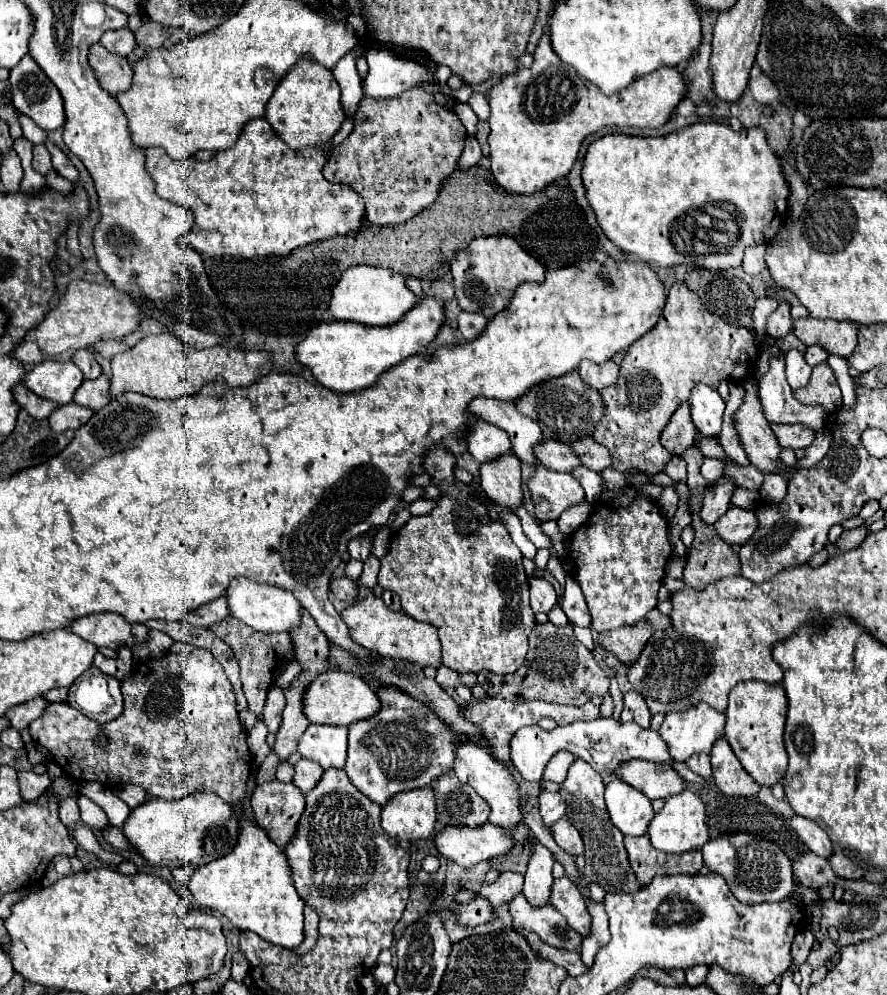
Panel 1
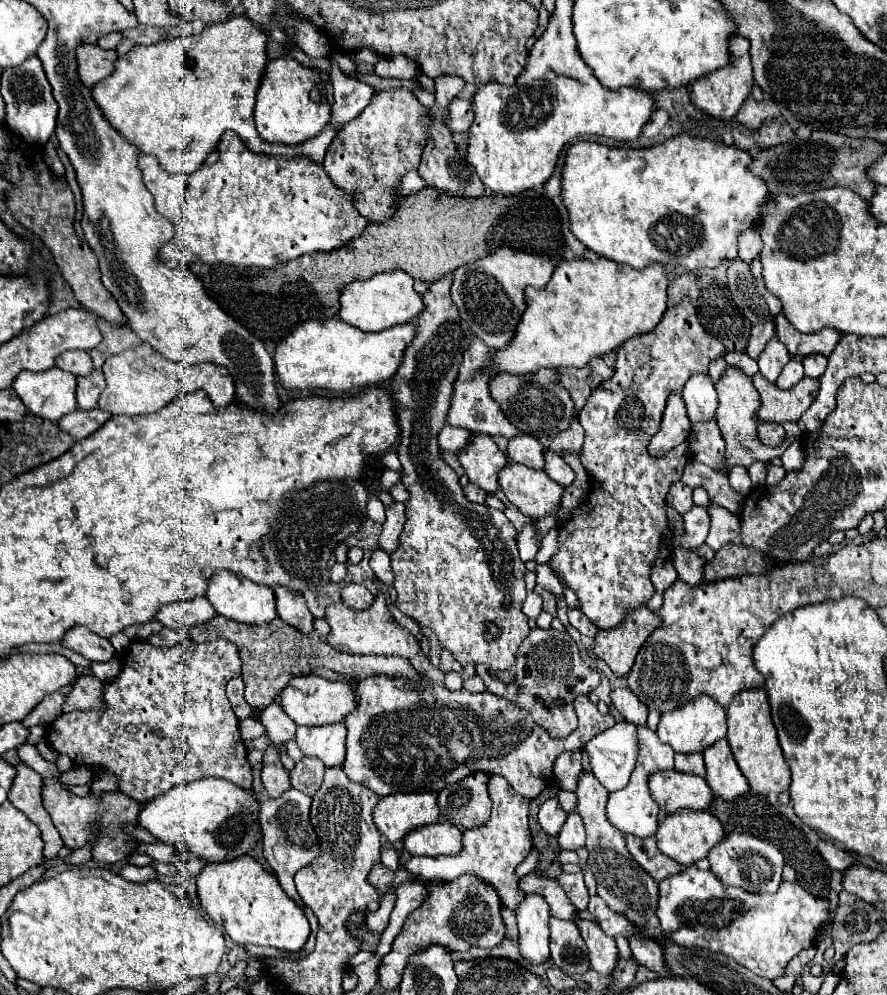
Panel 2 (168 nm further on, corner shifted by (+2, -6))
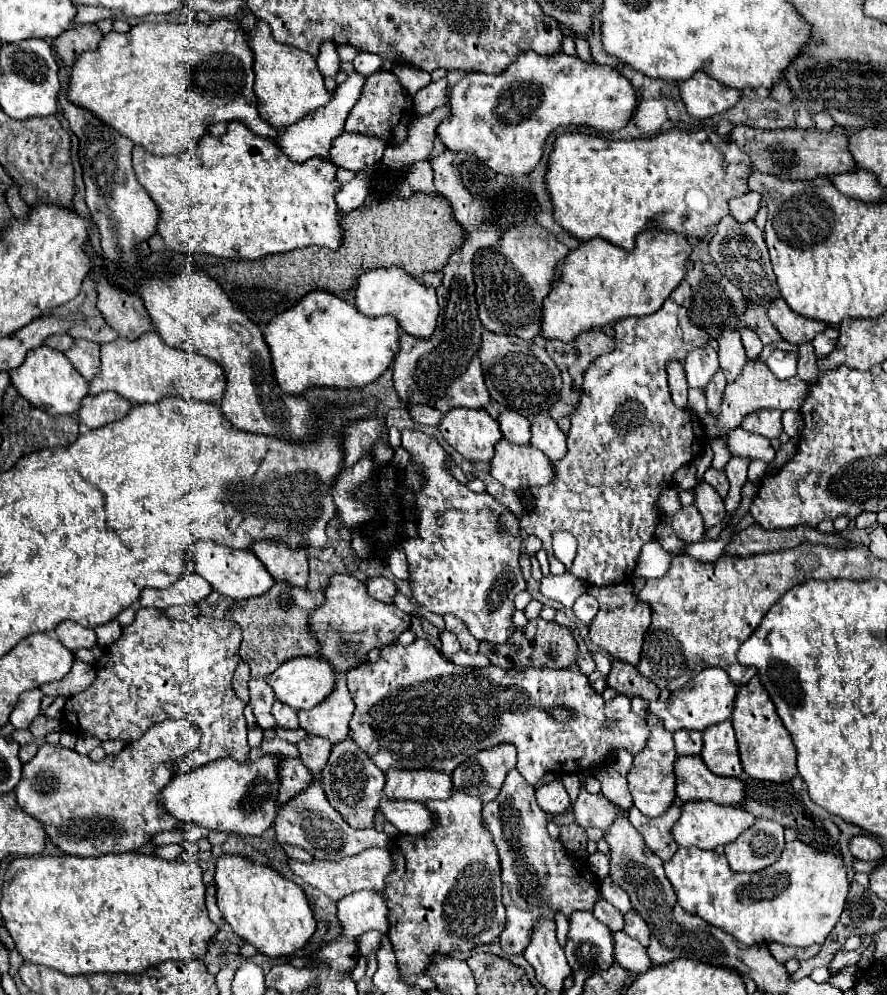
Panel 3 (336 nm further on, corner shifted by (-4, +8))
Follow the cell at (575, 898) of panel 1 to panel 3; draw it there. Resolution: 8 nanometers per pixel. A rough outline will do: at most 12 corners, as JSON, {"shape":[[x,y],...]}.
{"shape":[[615,932],[615,962],[631,972],[647,972],[645,948],[625,932]]}

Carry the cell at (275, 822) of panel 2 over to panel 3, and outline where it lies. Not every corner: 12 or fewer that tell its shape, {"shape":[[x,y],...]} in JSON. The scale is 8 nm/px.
{"shape":[[313,780],[277,808],[275,844],[339,860],[391,838],[353,830]]}

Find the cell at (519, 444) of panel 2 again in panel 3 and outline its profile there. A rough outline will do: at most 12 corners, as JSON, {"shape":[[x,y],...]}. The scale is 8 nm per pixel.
{"shape":[[503,412],[499,426],[513,444],[531,444],[531,422]]}

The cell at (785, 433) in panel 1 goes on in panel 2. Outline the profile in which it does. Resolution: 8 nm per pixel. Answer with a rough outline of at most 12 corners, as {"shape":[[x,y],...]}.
{"shape":[[759,422],[761,444],[779,446],[785,440],[781,424]]}

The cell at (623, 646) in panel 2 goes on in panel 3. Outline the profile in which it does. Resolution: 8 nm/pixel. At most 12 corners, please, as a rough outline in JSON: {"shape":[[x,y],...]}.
{"shape":[[631,582],[589,586],[599,614],[589,640],[621,662],[639,662],[651,606]]}

